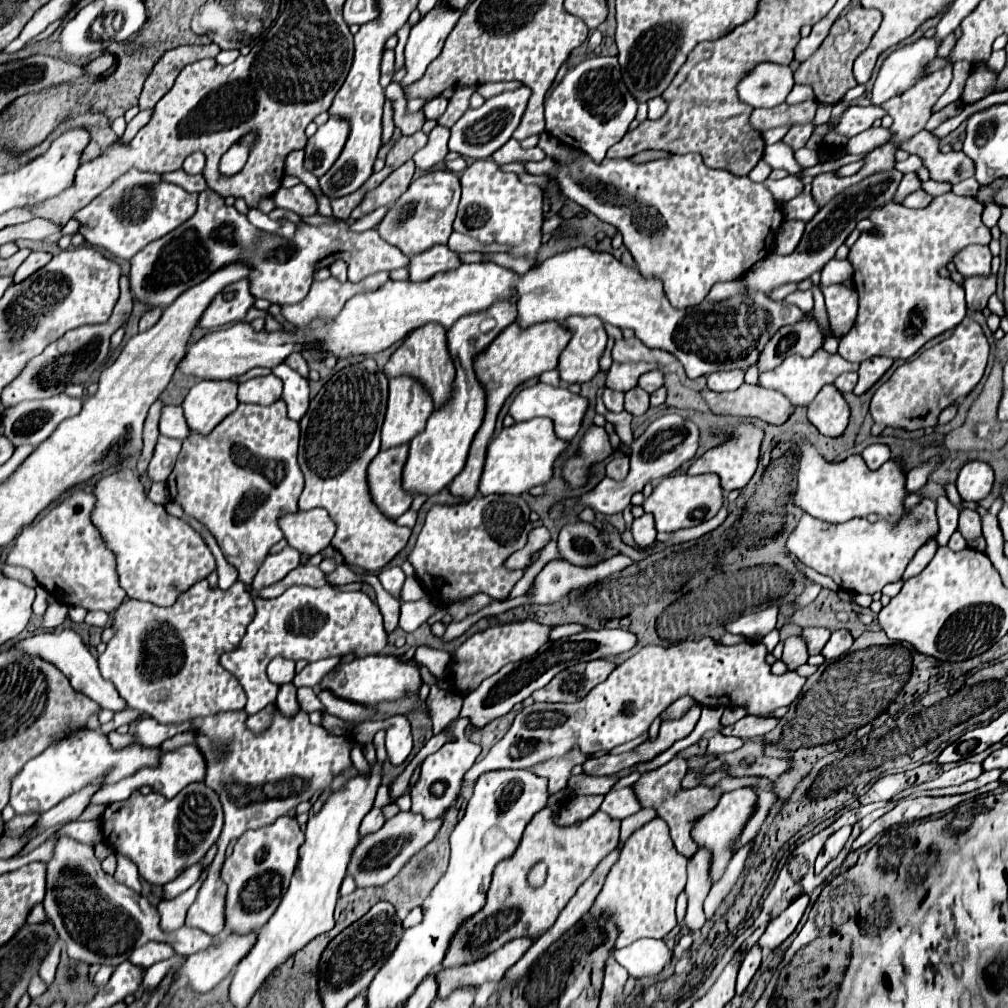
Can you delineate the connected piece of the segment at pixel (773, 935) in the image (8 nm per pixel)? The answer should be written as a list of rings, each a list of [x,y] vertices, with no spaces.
[[[807,895],[797,897],[783,913],[779,913],[765,929],[765,933],[759,939],[759,947],[761,949],[777,949],[797,927],[797,923],[803,917],[803,911],[809,903]]]

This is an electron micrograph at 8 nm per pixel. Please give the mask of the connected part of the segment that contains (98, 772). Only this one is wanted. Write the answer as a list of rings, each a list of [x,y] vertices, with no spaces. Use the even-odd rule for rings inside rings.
[[[83,729],[83,731],[71,733],[69,737],[53,743],[41,755],[27,761],[27,765],[21,769],[21,773],[13,779],[9,805],[15,809],[17,815],[49,811],[59,801],[81,791],[97,777],[103,777],[103,785],[117,783],[125,777],[135,775],[143,767],[157,767],[161,761],[161,755],[163,755],[163,751],[159,747],[145,747],[139,743],[131,743],[123,749],[113,749],[113,745],[109,743],[109,737],[105,733]],[[39,801],[45,801],[45,809],[43,809],[43,805],[39,805]]]

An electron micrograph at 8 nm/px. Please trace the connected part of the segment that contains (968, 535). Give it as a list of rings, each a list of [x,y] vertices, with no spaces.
[[[975,510],[960,511],[957,530],[968,542],[977,541],[982,536],[981,517]]]

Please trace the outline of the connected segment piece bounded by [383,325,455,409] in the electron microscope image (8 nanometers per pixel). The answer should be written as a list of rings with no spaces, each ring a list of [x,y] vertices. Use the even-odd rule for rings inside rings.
[[[423,325],[421,329],[415,329],[403,341],[403,345],[391,355],[383,373],[389,379],[401,377],[401,375],[413,377],[415,381],[419,381],[431,393],[435,409],[443,407],[453,393],[453,381],[455,381],[455,367],[451,363],[449,351],[445,349],[445,329],[441,329],[439,325]]]

